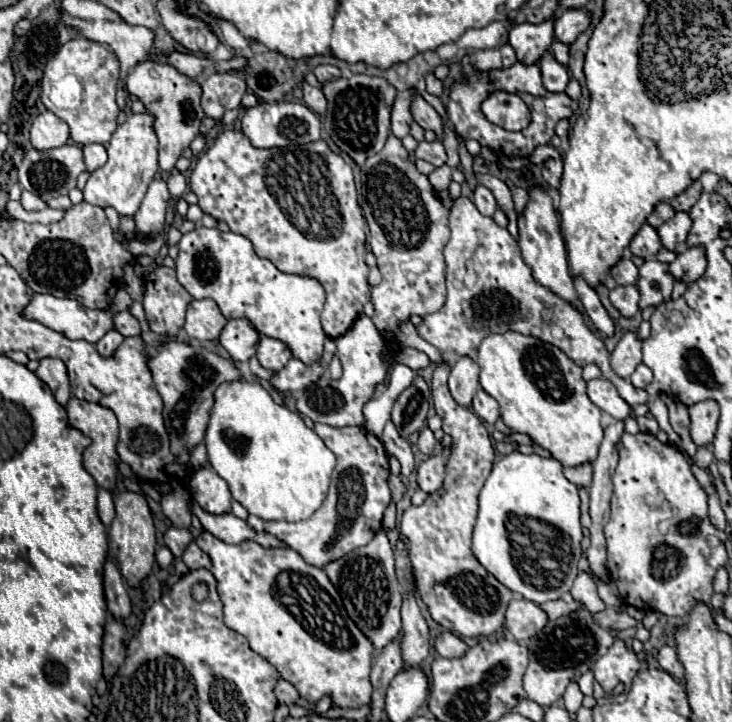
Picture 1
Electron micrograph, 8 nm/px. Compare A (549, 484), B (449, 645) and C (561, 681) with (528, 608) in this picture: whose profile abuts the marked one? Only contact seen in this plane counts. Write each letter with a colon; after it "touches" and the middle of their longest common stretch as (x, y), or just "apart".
A: touches (527, 599)
B: apart
C: touches (537, 633)

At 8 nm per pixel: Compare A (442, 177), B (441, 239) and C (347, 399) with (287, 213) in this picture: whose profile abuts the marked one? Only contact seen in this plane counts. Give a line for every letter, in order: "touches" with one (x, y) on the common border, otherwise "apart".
A: apart
B: touches (365, 220)
C: touches (350, 328)

